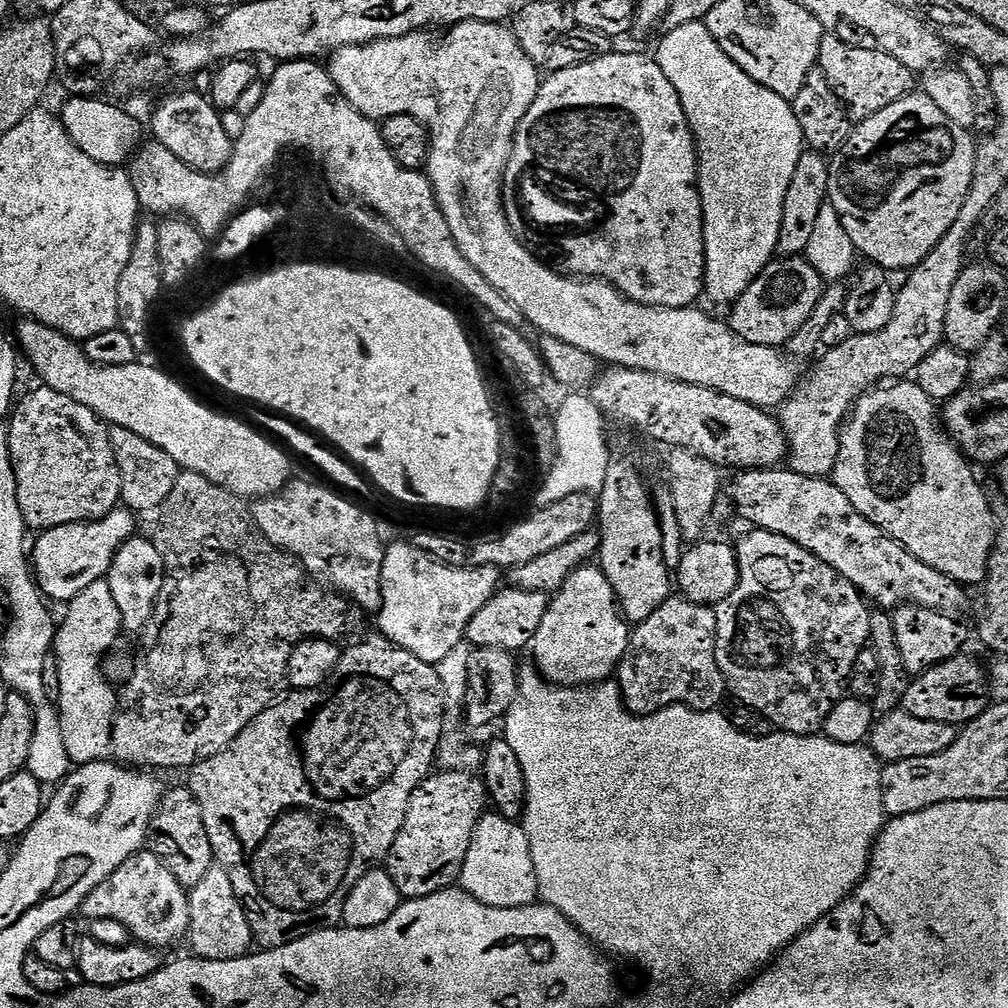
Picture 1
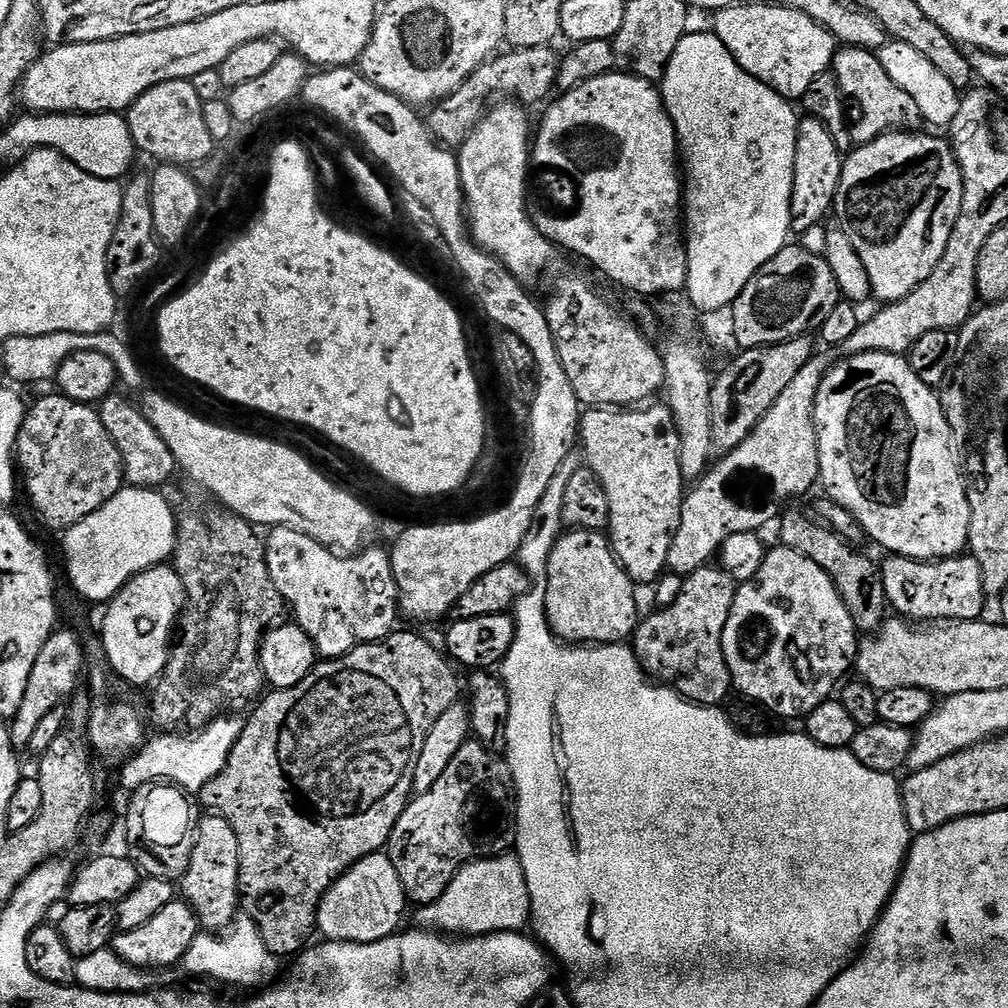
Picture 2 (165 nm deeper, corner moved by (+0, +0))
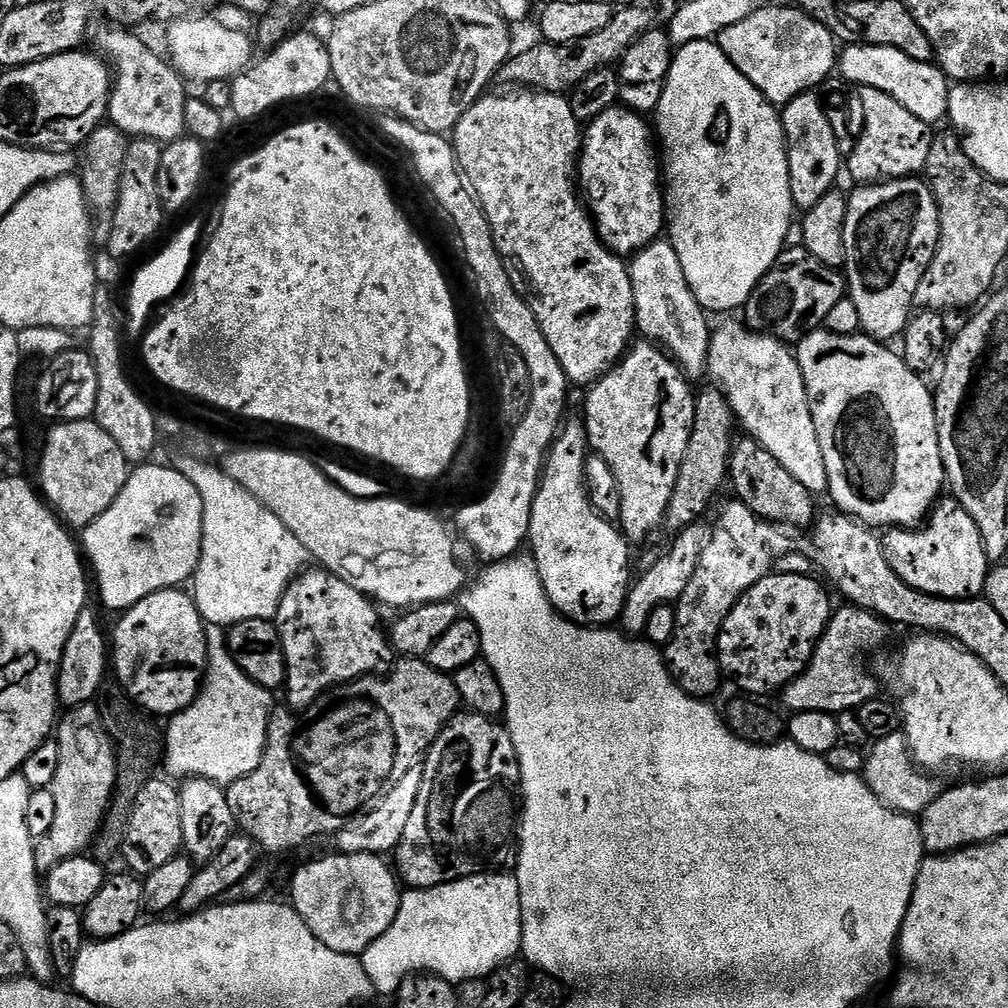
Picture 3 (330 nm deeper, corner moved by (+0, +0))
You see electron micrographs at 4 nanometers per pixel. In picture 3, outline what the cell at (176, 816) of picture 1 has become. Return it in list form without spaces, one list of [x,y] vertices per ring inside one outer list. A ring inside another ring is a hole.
[[[153,778],[146,782],[146,786],[142,786],[138,802],[134,802],[134,814],[130,814],[130,830],[124,839],[122,860],[125,860],[132,867],[129,869],[141,878],[181,855],[184,847],[180,790],[175,783],[164,780]]]

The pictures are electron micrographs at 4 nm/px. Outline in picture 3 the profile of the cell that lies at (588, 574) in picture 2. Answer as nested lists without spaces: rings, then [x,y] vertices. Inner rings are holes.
[[[569,419],[552,444],[548,458],[544,461],[544,474],[534,498],[530,514],[530,530],[527,543],[532,544],[531,555],[536,561],[542,586],[548,595],[548,601],[556,611],[572,623],[590,628],[604,628],[619,621],[624,603],[628,597],[630,576],[628,580],[629,541],[613,521],[602,518],[588,501],[588,487],[584,481],[586,458],[590,455],[588,434],[579,419]]]

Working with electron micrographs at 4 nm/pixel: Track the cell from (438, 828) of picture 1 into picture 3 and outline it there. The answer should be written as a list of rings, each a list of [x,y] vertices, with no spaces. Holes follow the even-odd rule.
[[[471,710],[461,711],[452,717],[452,720],[438,734],[438,738],[428,749],[422,760],[420,774],[420,789],[418,790],[418,802],[414,802],[414,810],[410,813],[410,822],[406,822],[406,834],[402,834],[400,845],[394,853],[394,868],[399,879],[409,889],[433,888],[439,884],[449,884],[455,880],[461,880],[467,876],[479,876],[482,872],[494,872],[504,870],[515,861],[518,855],[518,821],[522,816],[522,785],[520,783],[520,759],[514,750],[514,742],[510,738],[507,727],[499,719],[484,716],[480,712]]]

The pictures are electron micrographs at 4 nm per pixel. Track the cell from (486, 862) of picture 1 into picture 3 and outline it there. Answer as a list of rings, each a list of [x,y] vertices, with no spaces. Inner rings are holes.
[[[504,870],[482,872],[449,884],[433,888],[413,888],[400,897],[398,914],[390,922],[390,930],[382,938],[374,938],[360,956],[366,976],[370,978],[373,993],[395,997],[402,982],[409,976],[431,974],[441,976],[451,984],[463,986],[467,980],[491,977],[503,964],[515,961],[522,952],[522,898],[515,875]]]

